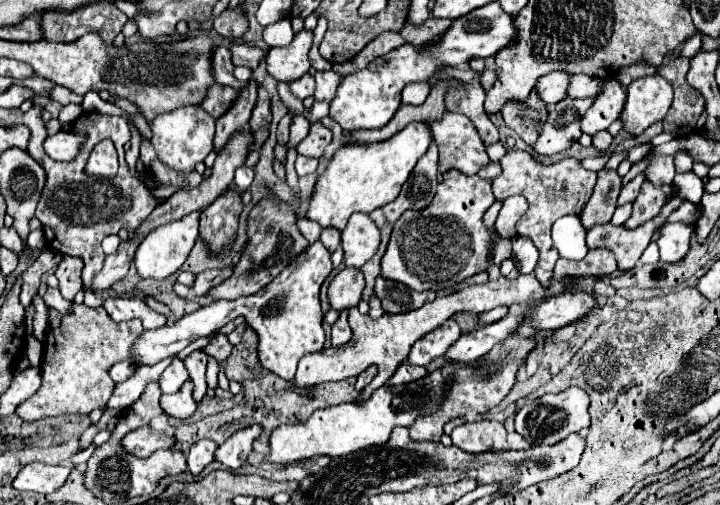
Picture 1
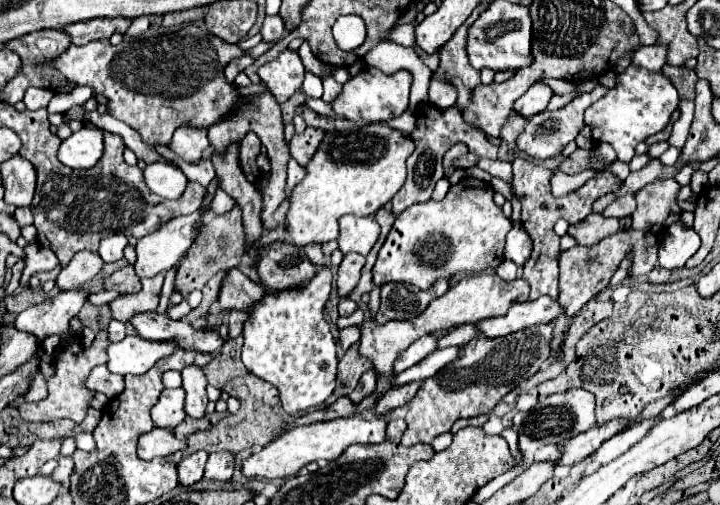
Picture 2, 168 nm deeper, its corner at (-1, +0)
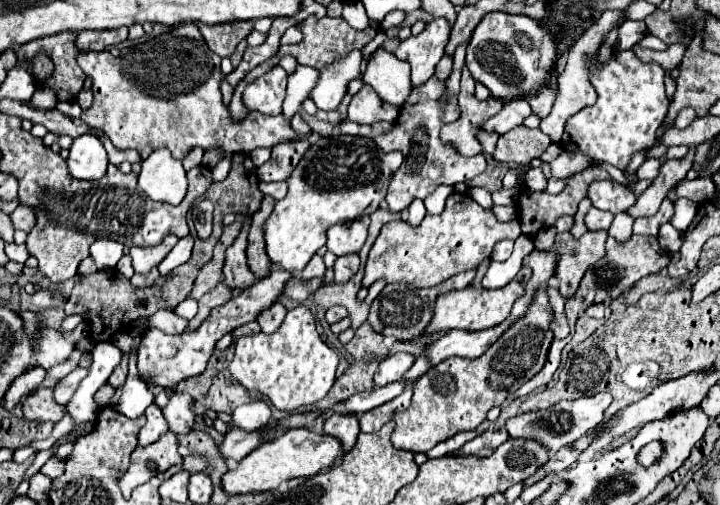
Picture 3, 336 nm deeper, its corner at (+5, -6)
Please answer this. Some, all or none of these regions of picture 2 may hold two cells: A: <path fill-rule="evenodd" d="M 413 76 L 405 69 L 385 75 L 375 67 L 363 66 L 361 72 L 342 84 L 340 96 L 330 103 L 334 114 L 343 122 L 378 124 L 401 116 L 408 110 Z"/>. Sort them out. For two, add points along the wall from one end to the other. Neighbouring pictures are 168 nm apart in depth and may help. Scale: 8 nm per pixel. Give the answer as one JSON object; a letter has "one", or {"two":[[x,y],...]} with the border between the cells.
{"A":"one"}

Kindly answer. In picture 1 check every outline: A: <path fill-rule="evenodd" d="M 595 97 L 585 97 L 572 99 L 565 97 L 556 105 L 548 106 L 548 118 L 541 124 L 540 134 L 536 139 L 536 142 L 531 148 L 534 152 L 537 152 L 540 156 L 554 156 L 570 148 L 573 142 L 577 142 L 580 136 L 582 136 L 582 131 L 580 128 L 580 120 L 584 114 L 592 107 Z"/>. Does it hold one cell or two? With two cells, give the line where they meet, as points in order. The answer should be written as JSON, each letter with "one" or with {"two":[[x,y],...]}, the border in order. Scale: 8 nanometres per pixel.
{"A":"one"}

